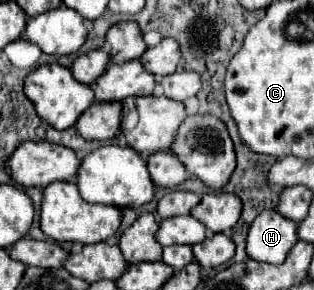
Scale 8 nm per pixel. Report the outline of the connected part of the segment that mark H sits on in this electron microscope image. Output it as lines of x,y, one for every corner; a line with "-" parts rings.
267,210
253,220
247,232
247,254
259,262
281,264
297,240
297,224
277,210

